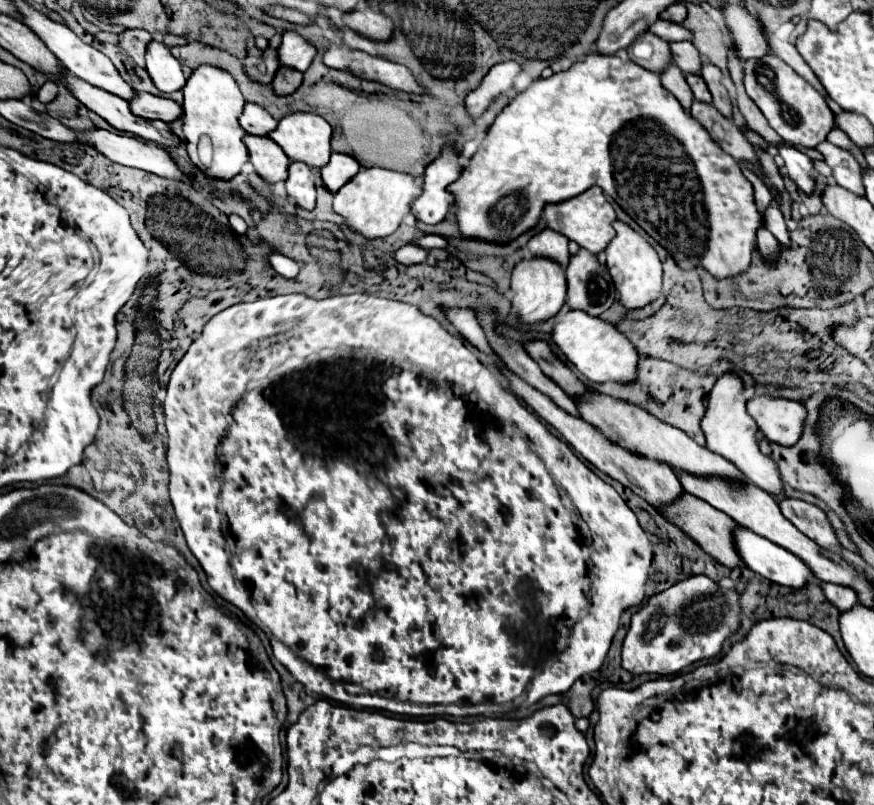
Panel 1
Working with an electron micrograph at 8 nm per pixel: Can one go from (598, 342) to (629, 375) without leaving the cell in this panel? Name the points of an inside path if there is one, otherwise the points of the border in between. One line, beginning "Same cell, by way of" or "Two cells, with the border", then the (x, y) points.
Same cell, by way of (608, 364)

